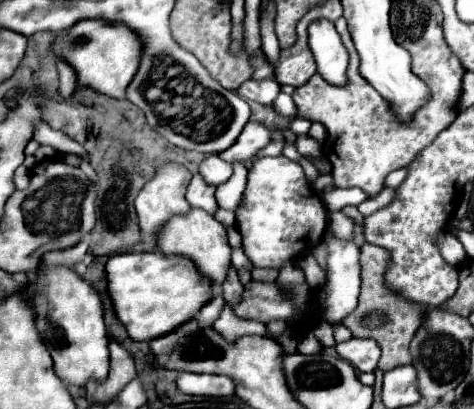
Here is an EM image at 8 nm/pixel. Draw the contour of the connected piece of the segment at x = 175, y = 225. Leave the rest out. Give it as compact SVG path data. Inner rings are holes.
M190 209L186 215L174 215L170 217L164 227L158 229L154 235L156 249L162 253L180 253L196 261L196 265L208 275L214 283L222 283L226 277L226 269L230 265L230 245L226 237L226 227L216 221L210 213L202 209Z

